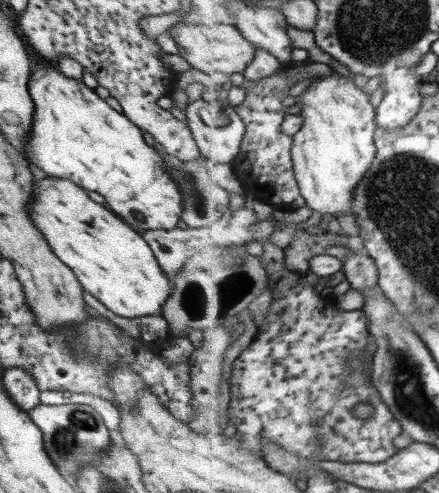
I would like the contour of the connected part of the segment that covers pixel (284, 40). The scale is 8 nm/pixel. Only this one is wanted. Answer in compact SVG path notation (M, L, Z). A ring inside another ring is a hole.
M262 6L259 10L230 11L234 14L236 27L247 40L259 49L268 50L282 63L291 60L293 44L287 34L288 20L282 11Z

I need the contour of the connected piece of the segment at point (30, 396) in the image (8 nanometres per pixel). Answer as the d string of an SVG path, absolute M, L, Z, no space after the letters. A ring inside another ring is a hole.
M8 368L2 371L1 382L7 396L21 411L29 412L39 404L40 390L27 371L22 368Z

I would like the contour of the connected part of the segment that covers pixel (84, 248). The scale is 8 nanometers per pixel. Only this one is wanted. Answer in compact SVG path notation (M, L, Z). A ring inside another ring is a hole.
M47 177L32 183L40 186L39 190L31 193L29 206L30 219L35 228L46 240L54 255L67 266L79 281L81 288L94 296L107 310L123 318L137 318L138 316L153 316L161 314L163 303L172 293L173 282L163 275L152 250L135 232L135 229L122 221L118 215L111 213L93 200L87 198L87 191L67 179Z

